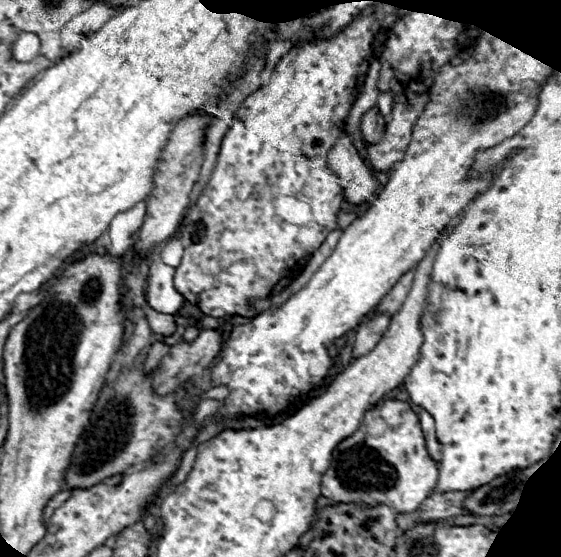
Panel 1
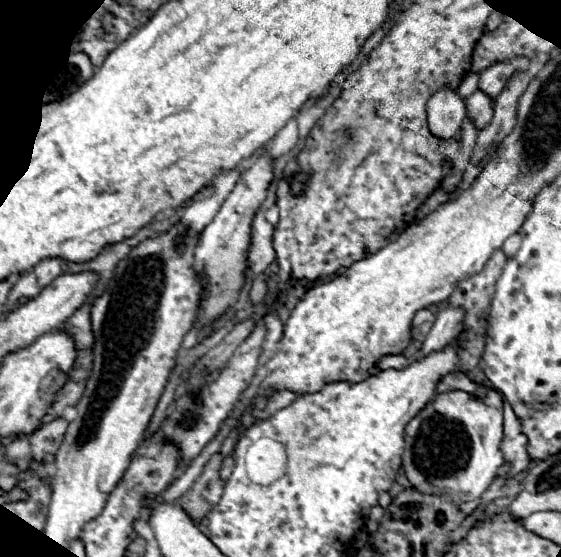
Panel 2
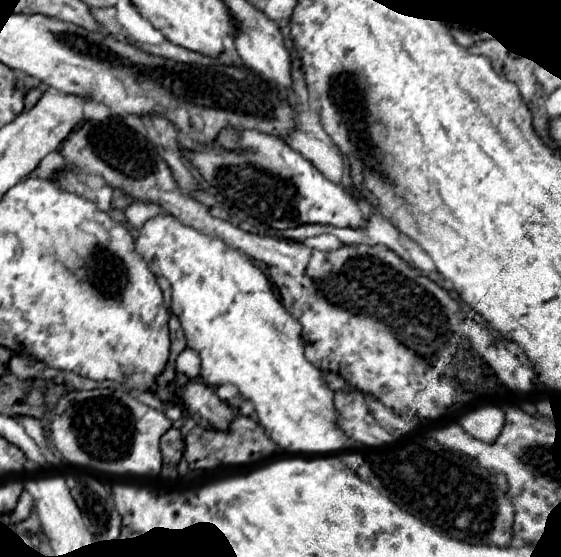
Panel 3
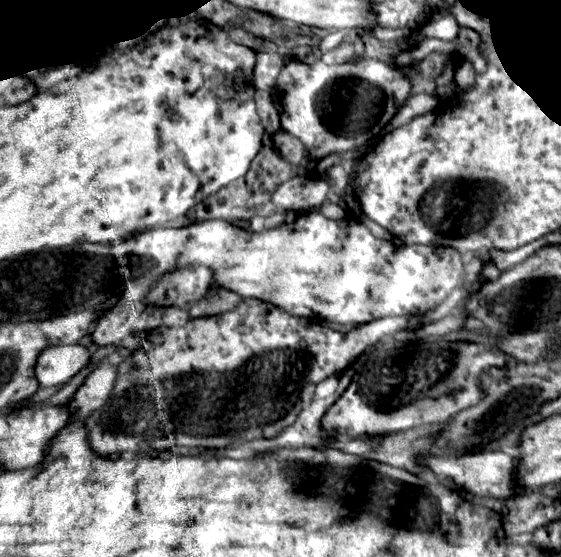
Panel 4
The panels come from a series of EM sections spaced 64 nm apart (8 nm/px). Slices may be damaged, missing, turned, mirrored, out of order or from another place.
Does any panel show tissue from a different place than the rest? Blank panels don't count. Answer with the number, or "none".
none

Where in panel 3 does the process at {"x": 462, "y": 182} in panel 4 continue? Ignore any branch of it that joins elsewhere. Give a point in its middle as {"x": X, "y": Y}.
{"x": 24, "y": 276}

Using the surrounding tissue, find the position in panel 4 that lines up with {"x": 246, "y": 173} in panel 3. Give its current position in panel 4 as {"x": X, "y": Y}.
{"x": 423, "y": 379}

